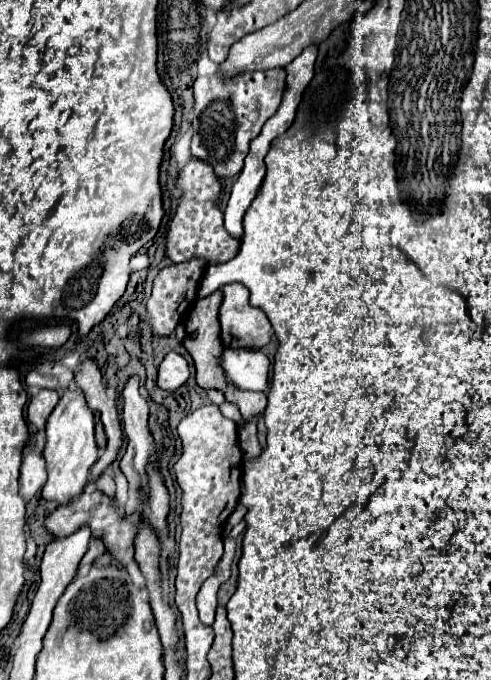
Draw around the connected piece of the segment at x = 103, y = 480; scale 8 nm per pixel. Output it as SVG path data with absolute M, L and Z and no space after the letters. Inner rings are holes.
M109 473L101 475L95 485L97 485L97 489L103 491L107 497L115 497L115 481L113 481L113 477L111 477Z

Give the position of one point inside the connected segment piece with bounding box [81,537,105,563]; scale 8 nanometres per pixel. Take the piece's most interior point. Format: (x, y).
(97, 547)

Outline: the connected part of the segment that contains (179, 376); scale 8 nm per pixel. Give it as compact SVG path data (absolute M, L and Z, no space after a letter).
M167 353L159 365L157 385L163 391L177 391L189 379L189 365L179 353Z

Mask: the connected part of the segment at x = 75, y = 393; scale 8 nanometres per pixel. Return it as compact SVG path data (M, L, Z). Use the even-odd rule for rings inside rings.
M65 389L57 407L47 421L47 443L43 449L47 461L49 479L43 487L43 499L57 501L67 505L73 497L81 495L87 485L89 469L97 461L97 443L95 443L95 413L87 407L85 395L79 389Z

